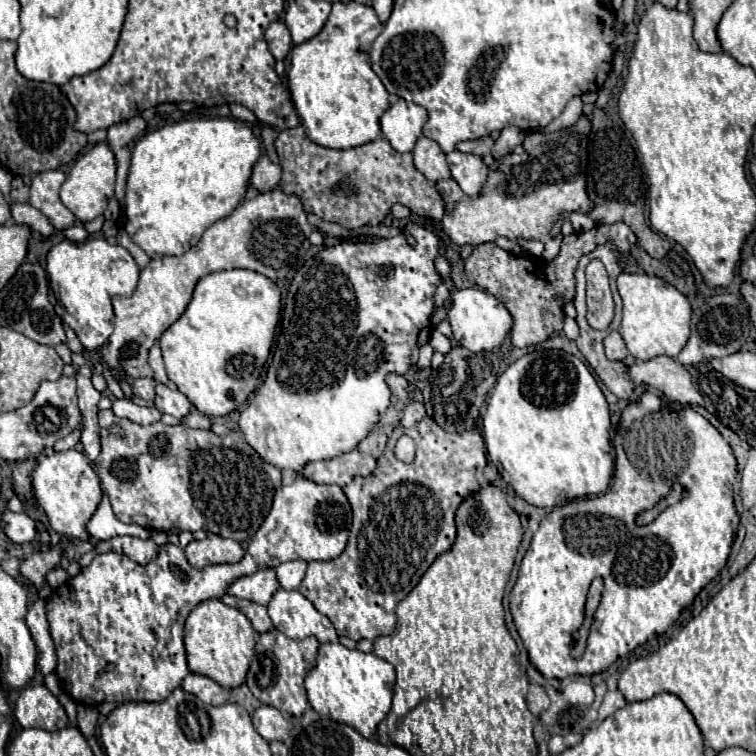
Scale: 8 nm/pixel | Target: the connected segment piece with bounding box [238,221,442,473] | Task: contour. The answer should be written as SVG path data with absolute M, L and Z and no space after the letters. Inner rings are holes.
M410 221L396 237L376 243L342 241L326 247L300 267L288 287L268 375L244 405L238 421L244 441L266 463L300 473L310 461L352 451L372 431L390 403L386 375L392 371L406 373L418 359L418 347L426 341L424 333L430 331L434 293L442 283L434 267L436 257L440 257L440 237L434 229ZM408 235L416 239L414 247L408 245Z

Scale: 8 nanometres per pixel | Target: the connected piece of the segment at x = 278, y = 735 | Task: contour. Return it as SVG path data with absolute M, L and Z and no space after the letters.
M260 705L254 713L252 713L252 723L256 727L256 731L270 743L270 741L284 741L290 733L290 723L286 721L286 717L270 705Z

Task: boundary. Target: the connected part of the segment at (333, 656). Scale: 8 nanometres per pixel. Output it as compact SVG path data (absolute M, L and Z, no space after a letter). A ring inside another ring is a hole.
M342 643L320 645L316 665L306 675L308 701L316 713L330 717L332 721L354 727L364 737L372 739L378 723L386 717L392 705L392 687L396 675L394 667L374 653L362 653L358 649L346 649Z

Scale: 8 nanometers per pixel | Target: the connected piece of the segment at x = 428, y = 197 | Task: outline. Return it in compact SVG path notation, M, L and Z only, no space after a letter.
M300 125L296 129L280 131L280 135L276 139L276 151L280 157L280 165L282 165L280 189L286 193L296 193L302 199L304 211L314 213L324 221L332 221L332 223L338 223L348 229L356 229L362 225L378 225L390 213L390 207L394 203L402 203L414 215L428 217L432 221L440 221L444 217L444 199L438 193L436 183L428 181L424 175L420 175L420 171L416 171L416 167L412 163L412 153L394 151L390 147L390 143L382 137L376 141L370 141L366 145L346 149L346 151L326 149L326 147L320 147L314 141L310 141L306 137L304 127Z

